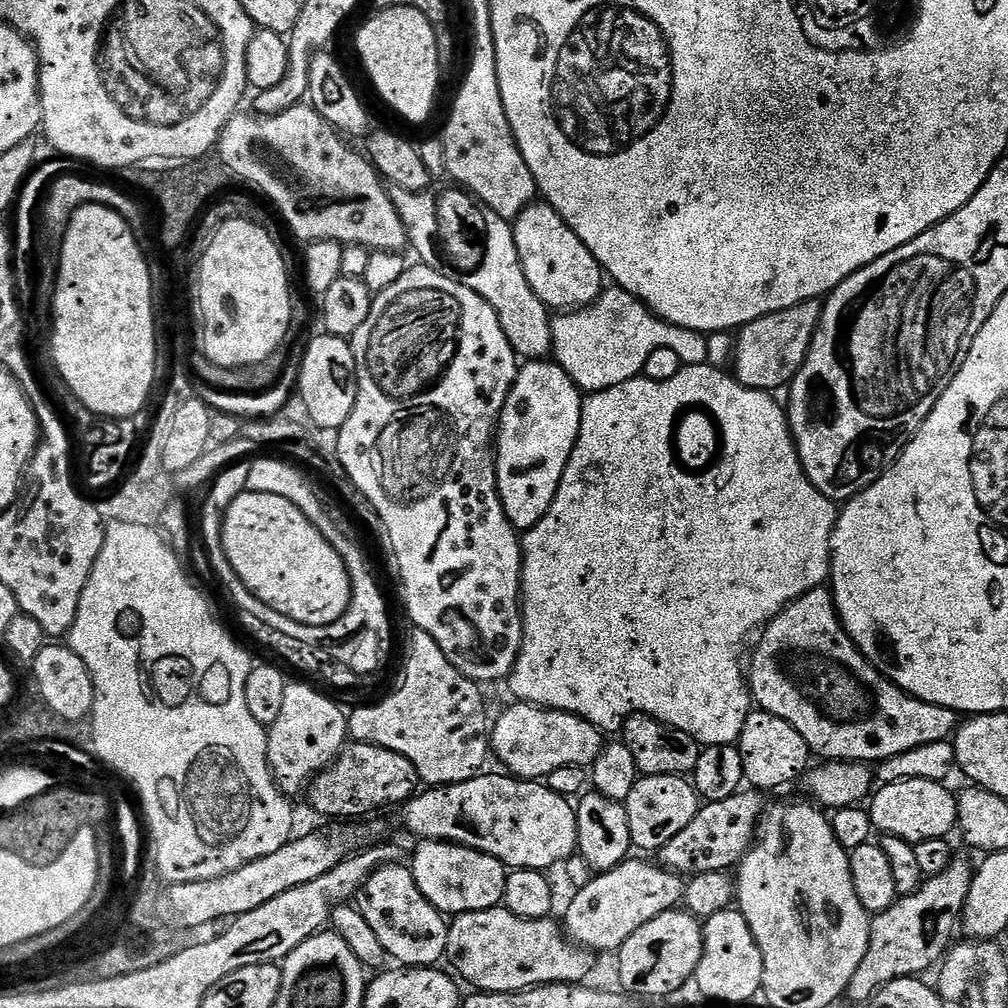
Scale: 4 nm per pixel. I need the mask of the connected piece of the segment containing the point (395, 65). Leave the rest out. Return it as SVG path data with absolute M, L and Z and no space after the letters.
M391 8L376 12L361 26L356 36L356 48L381 98L410 123L422 123L436 104L436 91L442 79L438 42L434 26L430 26L426 14L413 8Z

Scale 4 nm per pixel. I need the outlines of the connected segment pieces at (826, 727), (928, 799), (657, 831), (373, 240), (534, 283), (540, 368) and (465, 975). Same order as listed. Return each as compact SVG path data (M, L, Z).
M827 587L815 588L812 592L807 592L802 598L798 598L793 604L787 604L769 624L764 625L758 639L760 641L757 642L756 653L752 656L752 665L749 663L746 668L746 679L753 701L763 711L774 714L786 722L790 722L790 726L794 726L794 730L798 730L798 734L802 734L802 738L806 738L809 749L815 755L817 752L818 755L824 756L820 758L823 758L825 761L855 760L857 762L879 762L881 760L889 760L894 758L894 754L906 754L906 750L914 750L918 746L930 746L930 742L947 740L955 733L958 727L958 713L953 708L934 706L933 704L927 704L921 700L914 699L913 696L903 692L897 684L887 680L860 653L854 641L848 637L846 630L840 625L840 617L836 614L836 603L832 600L831 591Z
M899 780L893 784L885 784L875 789L870 800L870 815L873 829L885 836L897 836L915 846L930 838L945 839L948 831L957 827L956 796L950 789L938 780Z
M640 776L634 790L630 790L630 798L626 801L628 821L630 822L630 838L637 849L655 853L674 834L686 830L690 822L700 812L702 801L696 794L695 783L683 776Z
M302 103L277 116L252 114L248 124L242 117L233 116L222 130L219 163L230 169L233 177L241 176L265 192L276 203L275 211L297 241L333 240L377 252L403 253L409 247L402 218L372 161L361 153L360 157L315 108Z
M547 202L525 206L512 224L514 246L530 290L550 310L575 310L593 304L606 284L606 273L590 250Z
M541 358L528 360L525 365L525 368L523 365L517 371L516 381L504 403L498 435L494 440L498 494L506 510L506 518L517 530L533 528L550 510L558 494L566 462L570 462L570 454L578 442L585 401L578 385L560 364L548 358Z
M503 906L453 915L448 926L447 963L452 963L451 971L465 985L473 984L471 987L481 992L524 992L542 984L587 981L597 957L569 940L554 921L527 920Z

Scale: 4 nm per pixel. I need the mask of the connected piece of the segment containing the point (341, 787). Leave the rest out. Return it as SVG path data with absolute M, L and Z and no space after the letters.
M352 742L323 772L312 777L306 788L306 797L320 816L364 818L367 812L375 808L403 805L417 795L416 784L420 783L420 776L414 766L402 758L402 754L394 754L394 750L378 748L374 744Z

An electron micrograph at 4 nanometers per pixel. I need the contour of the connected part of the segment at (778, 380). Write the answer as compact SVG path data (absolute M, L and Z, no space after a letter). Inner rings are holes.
M807 300L793 308L787 308L781 312L758 318L744 328L739 329L738 335L735 337L734 353L734 367L736 366L734 375L736 379L748 388L757 388L763 392L775 393L776 388L787 389L791 385L792 379L800 372L804 359L808 356L816 327L820 325L821 311L822 304L820 300Z

